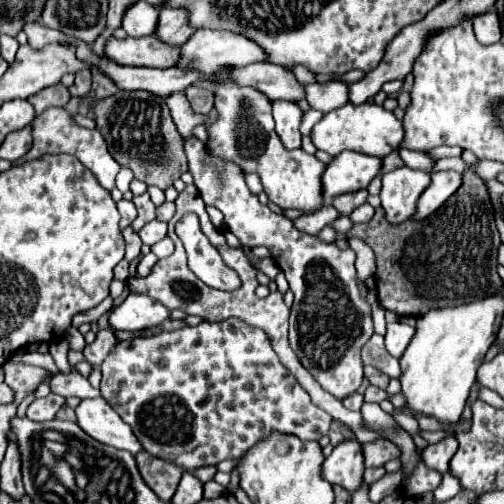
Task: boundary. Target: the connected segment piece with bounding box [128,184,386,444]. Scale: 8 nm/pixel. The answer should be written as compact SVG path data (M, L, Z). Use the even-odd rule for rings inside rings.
M194 184L186 186L184 192L180 192L180 196L176 198L176 214L174 214L174 218L168 222L168 236L174 240L174 246L176 246L174 254L168 256L168 258L158 260L158 262L154 264L152 272L150 272L146 278L130 278L130 280L128 280L128 288L130 288L132 294L146 294L146 296L150 296L150 298L162 302L162 304L164 304L166 308L170 308L170 310L178 308L178 310L184 310L186 314L196 314L196 316L204 318L206 322L222 322L222 320L228 320L228 318L238 318L238 320L242 320L242 322L246 322L246 324L250 324L250 326L262 328L262 330L266 332L266 336L270 338L272 348L274 348L274 352L278 354L280 362L296 376L296 380L300 382L300 386L310 394L312 402L314 402L318 408L326 410L334 420L342 420L342 422L354 432L354 436L356 436L362 444L366 444L366 442L376 442L376 440L380 440L380 438L382 438L382 440L386 438L386 436L380 434L380 432L366 428L366 422L364 422L364 418L362 418L360 412L352 412L352 410L344 408L342 402L338 402L336 398L332 398L332 394L328 394L326 390L322 390L322 386L314 380L314 376L312 376L304 366L300 366L296 354L292 352L292 348L290 348L290 344L288 344L288 316L290 316L290 310L286 308L282 294L268 294L266 298L258 298L258 296L254 294L254 290L256 290L256 286L258 286L256 270L250 266L250 262L248 262L244 250L232 250L232 248L226 244L224 234L214 228L214 224L210 222L210 216L208 216L208 212L206 212L204 202L202 202L202 198L200 198L200 194L198 194L198 190L196 190ZM186 212L196 212L196 214L198 214L201 230L210 238L210 244L220 252L220 256L224 258L224 264L230 266L232 270L236 270L236 274L238 274L240 280L242 280L242 286L240 286L238 290L234 290L234 292L214 290L214 288L206 286L200 278L196 278L194 272L190 272L188 264L186 264L184 246L182 246L180 238L174 234L174 224L176 224L176 222L182 218L182 214L186 214Z

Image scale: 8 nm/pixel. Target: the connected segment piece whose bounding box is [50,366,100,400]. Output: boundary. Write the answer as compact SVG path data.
M70 366L68 374L58 372L56 376L52 376L50 388L52 388L54 394L60 394L64 398L76 396L76 398L84 400L84 398L98 398L100 396L100 390L92 388L90 382L88 382L88 378L80 376L80 372L74 366Z

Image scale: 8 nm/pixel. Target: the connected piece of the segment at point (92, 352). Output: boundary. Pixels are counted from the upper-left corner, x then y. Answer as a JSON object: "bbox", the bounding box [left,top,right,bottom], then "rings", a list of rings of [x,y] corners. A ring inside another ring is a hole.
{"bbox":[84,328,118,366],"rings":[[[114,328],[98,330],[96,340],[84,348],[86,362],[90,362],[92,366],[100,366],[102,360],[114,350],[116,344],[118,344],[118,338],[116,338],[116,334],[114,334]]]}

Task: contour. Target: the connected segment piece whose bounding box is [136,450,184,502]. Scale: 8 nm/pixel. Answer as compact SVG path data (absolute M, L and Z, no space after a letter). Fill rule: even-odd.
M142 450L136 456L136 462L138 462L138 470L140 470L144 482L156 492L156 496L160 500L168 502L174 496L176 486L178 486L178 482L182 478L184 470L180 466L174 466L172 462L154 458L146 450Z

